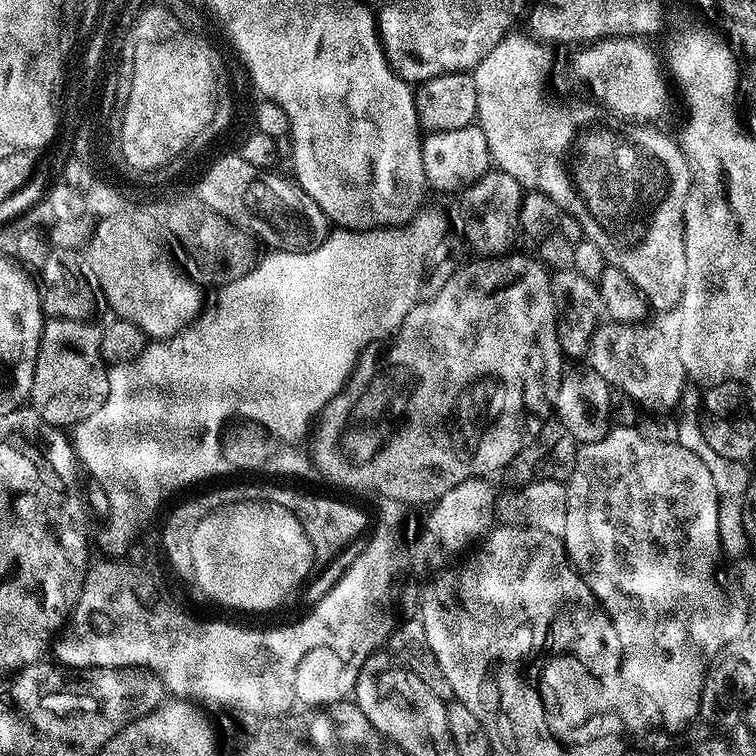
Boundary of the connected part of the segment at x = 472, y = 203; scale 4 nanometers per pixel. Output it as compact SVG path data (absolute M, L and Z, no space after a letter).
M489 170L485 176L478 178L478 182L474 182L469 188L459 193L460 209L454 214L451 213L451 227L459 233L469 249L481 248L484 251L481 253L489 257L503 256L511 249L508 247L515 242L520 232L518 210L521 195L522 189L519 182L510 178L510 174Z

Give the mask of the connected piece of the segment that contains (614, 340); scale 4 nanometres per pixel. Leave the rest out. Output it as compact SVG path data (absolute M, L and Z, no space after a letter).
M604 322L593 328L588 338L586 364L602 374L609 388L626 394L641 409L649 408L652 411L649 413L656 414L681 403L686 391L686 373L669 337L667 340L662 333L644 327L648 326Z

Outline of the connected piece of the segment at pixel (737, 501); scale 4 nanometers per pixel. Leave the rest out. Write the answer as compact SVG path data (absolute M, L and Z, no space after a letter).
M692 404L682 412L676 420L678 426L677 444L681 444L686 450L698 454L702 462L710 470L710 478L714 478L714 490L718 500L718 534L720 535L720 551L725 557L740 556L748 548L748 528L744 525L744 512L746 513L746 497L748 494L748 482L750 473L749 465L739 460L722 458L722 454L716 453L710 442L706 442L703 423L698 419L698 412L692 409Z

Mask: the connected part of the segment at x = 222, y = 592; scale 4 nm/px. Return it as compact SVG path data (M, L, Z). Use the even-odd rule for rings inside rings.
M258 500L228 504L202 518L194 530L195 587L204 591L211 603L224 608L268 612L278 607L313 575L312 560L314 553L302 522L277 504Z

